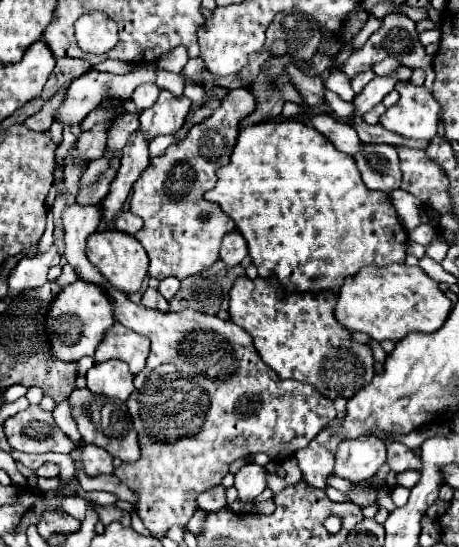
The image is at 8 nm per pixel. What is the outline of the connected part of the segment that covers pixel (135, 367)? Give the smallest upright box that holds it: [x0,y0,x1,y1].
[95,323,151,375]

